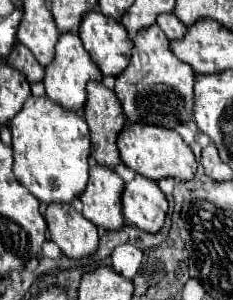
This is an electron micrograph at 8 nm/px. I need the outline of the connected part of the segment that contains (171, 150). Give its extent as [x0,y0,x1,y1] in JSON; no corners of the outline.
[118,126,198,182]

